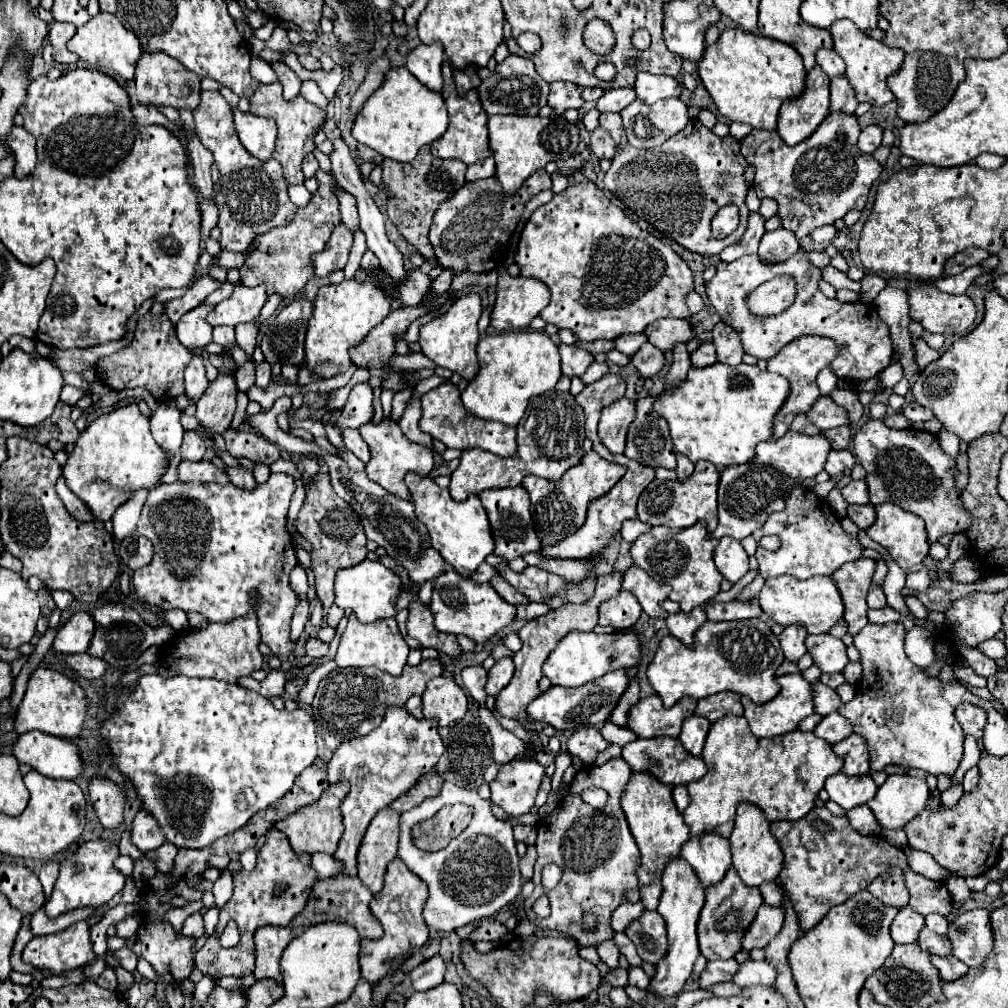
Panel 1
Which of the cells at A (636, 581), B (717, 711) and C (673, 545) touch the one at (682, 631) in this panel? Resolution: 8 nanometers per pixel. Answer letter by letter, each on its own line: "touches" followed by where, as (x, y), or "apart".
A: touches (663, 607)
B: apart
C: touches (679, 607)

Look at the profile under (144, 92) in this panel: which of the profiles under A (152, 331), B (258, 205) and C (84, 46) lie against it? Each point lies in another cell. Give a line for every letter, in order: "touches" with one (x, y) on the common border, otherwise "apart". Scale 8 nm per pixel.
A: apart
B: touches (198, 102)
C: touches (135, 66)

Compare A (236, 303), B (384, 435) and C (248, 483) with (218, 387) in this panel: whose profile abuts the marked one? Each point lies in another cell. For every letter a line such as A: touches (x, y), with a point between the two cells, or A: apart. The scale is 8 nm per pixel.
A: apart
B: apart
C: apart

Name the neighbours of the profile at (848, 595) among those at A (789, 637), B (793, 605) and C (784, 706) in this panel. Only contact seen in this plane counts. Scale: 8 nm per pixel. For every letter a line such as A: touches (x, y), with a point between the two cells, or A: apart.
A: apart
B: touches (840, 594)
C: apart

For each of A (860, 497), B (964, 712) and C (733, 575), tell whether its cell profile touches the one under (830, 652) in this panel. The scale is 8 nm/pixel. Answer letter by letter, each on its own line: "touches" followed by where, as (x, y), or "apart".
A: apart
B: apart
C: apart

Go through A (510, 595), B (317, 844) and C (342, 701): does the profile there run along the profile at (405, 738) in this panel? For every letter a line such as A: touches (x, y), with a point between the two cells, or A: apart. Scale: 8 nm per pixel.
A: apart
B: touches (341, 811)
C: touches (374, 728)

